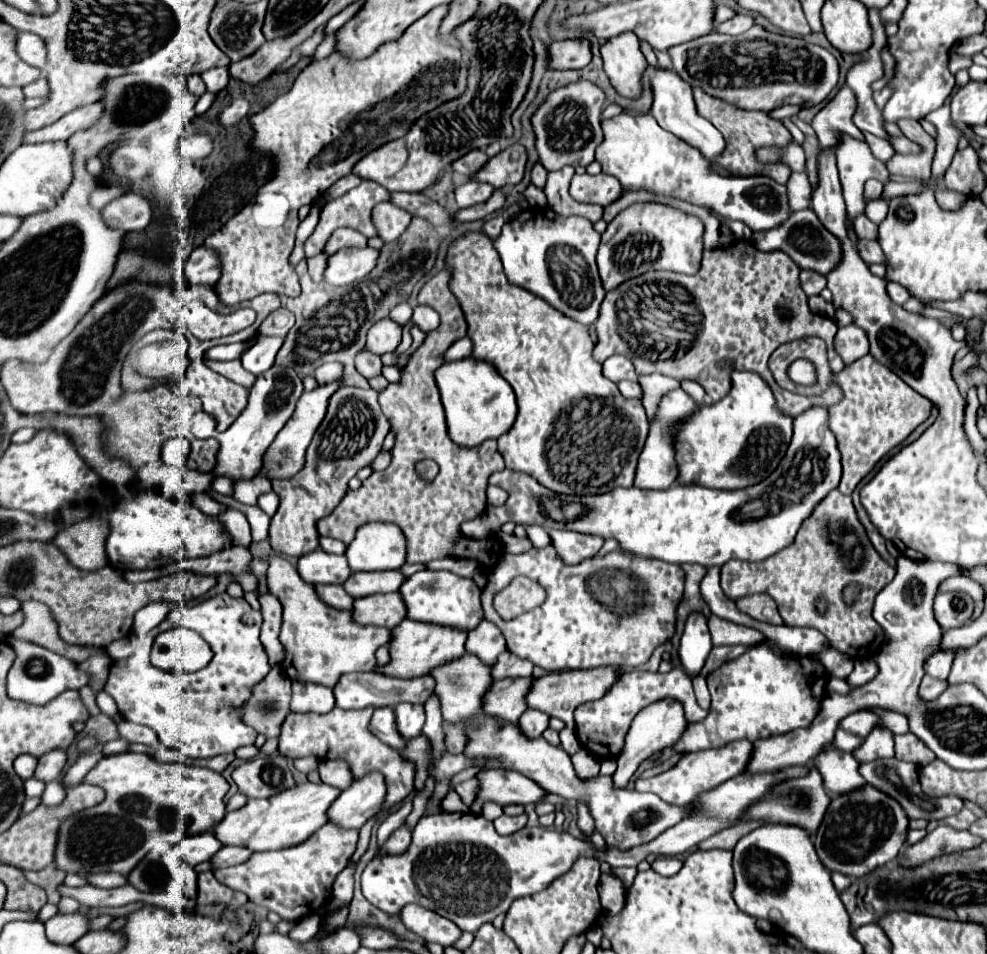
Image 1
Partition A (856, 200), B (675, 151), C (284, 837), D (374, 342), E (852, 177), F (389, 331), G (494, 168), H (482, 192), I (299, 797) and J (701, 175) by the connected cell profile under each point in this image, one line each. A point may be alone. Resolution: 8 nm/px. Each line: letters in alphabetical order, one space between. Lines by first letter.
A E
B J
C I
D F
G
H

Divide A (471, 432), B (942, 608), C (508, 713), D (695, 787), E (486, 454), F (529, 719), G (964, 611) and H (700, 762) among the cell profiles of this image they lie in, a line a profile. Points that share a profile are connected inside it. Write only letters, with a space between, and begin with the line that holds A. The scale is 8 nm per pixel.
A
B G
C
D H
E
F

